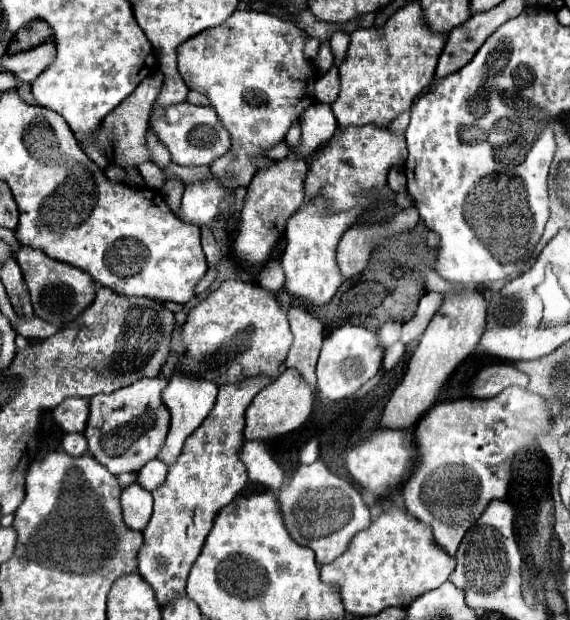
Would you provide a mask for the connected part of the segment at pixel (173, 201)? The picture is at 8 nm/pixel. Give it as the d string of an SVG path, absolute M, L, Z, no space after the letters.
M168 180L162 188L162 194L166 198L166 204L170 206L170 210L180 216L180 200L182 200L182 190L184 190L184 184L178 182L178 180Z

